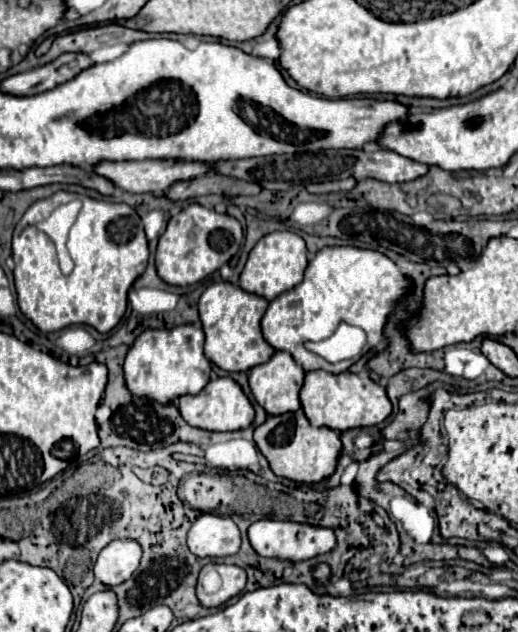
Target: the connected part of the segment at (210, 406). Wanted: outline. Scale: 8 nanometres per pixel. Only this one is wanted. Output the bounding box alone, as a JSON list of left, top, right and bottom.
[178,376,254,432]

